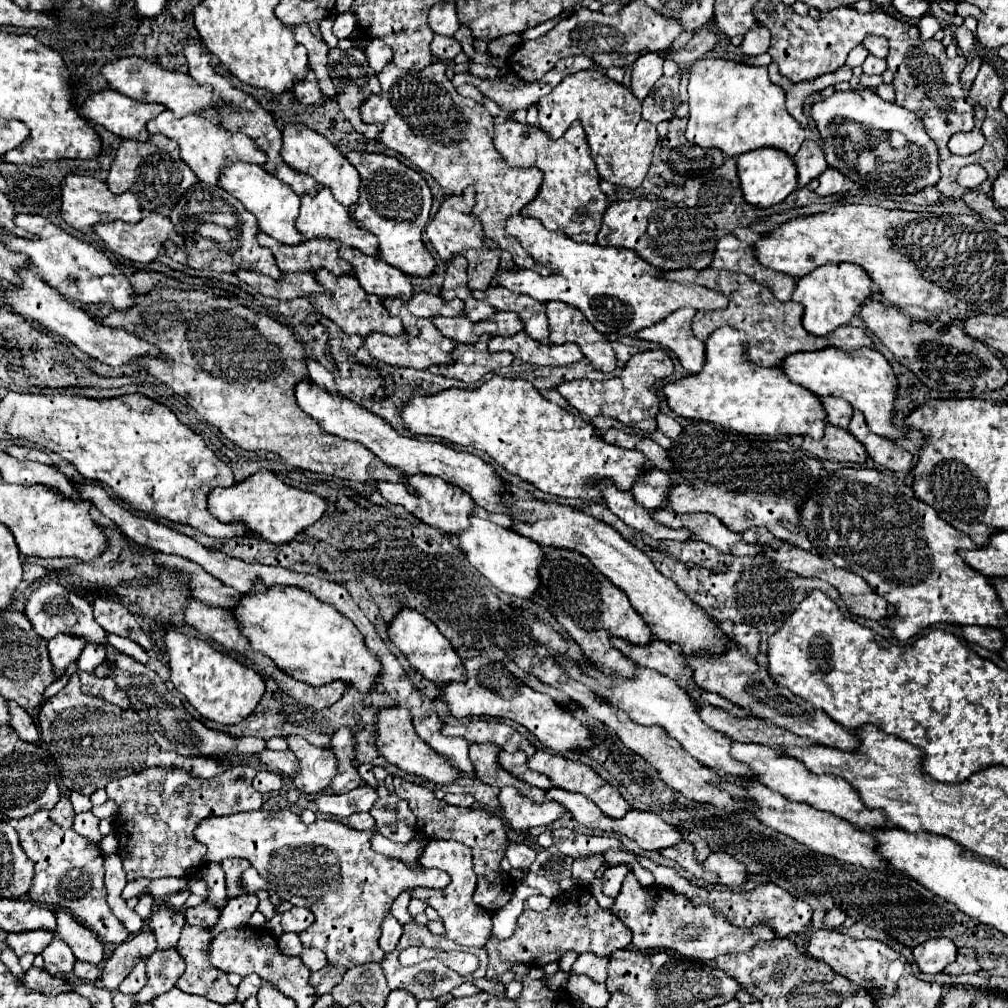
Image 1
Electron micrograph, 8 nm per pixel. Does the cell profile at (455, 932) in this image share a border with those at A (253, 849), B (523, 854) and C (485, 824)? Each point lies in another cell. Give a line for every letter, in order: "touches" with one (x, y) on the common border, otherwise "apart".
A: touches (435, 887)
B: apart
C: touches (473, 869)

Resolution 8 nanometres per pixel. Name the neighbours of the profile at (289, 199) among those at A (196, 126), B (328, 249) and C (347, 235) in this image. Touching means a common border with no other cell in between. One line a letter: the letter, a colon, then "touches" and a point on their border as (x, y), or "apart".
A: touches (237, 160)
B: touches (279, 240)
C: touches (295, 220)

